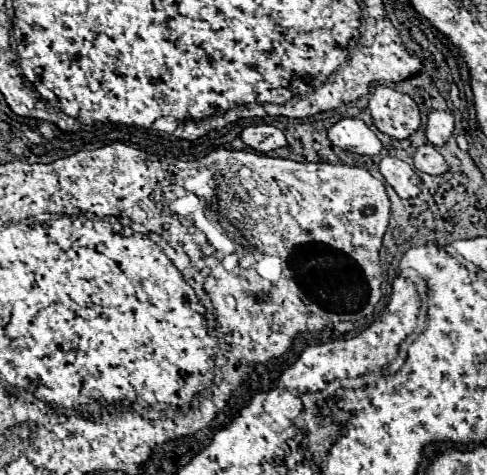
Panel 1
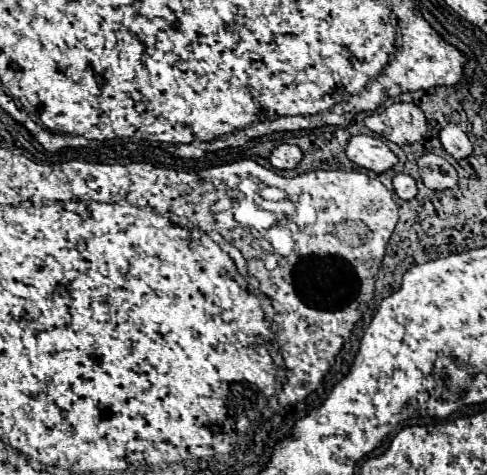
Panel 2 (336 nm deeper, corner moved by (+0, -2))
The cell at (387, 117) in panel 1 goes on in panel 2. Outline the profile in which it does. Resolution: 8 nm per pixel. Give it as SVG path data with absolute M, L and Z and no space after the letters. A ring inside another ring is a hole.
M412 101L392 103L380 113L366 117L366 127L396 145L412 145L420 141L428 129L424 111Z

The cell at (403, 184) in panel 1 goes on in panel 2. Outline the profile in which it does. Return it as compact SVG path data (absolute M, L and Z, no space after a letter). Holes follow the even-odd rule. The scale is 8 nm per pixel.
M396 173L392 183L394 183L394 191L396 191L396 195L400 199L414 199L414 195L416 195L416 181L410 175Z

